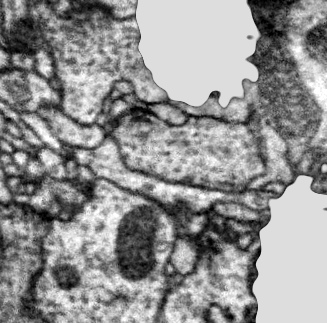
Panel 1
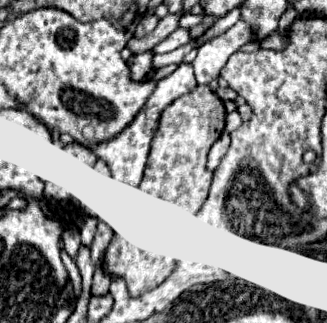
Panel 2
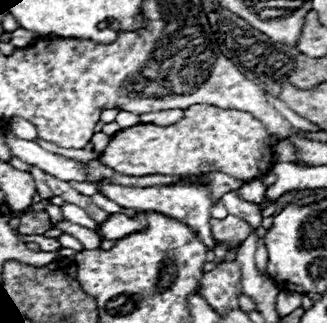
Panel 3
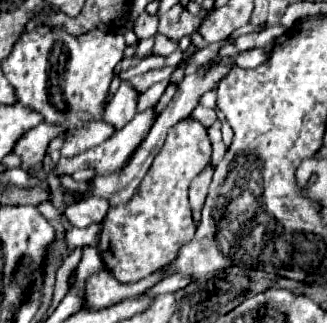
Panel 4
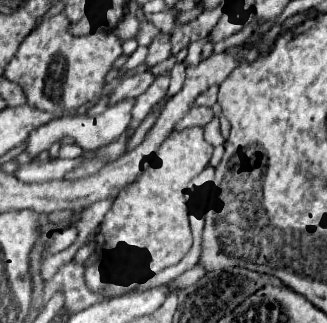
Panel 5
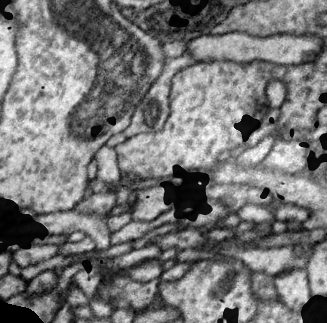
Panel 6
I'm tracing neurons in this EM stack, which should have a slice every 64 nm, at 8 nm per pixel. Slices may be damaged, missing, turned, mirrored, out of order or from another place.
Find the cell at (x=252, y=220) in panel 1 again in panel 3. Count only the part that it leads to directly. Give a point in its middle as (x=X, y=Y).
(x=222, y=183)

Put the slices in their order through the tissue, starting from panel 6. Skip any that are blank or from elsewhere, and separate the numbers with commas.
6, 5, 4, 3, 2, 1

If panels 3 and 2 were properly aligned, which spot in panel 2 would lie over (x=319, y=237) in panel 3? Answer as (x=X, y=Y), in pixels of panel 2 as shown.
(x=18, y=271)

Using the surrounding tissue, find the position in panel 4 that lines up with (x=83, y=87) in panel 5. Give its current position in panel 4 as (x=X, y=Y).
(x=83, y=87)

